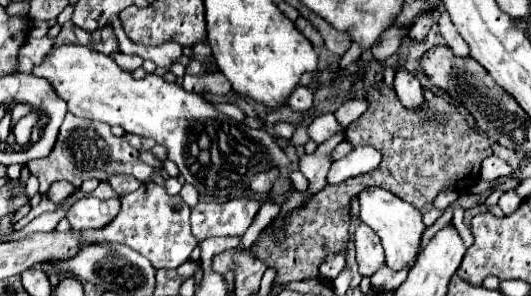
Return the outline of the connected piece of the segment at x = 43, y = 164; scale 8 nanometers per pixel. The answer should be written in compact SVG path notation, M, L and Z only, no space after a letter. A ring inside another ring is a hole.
M67 112L67 116L65 116L65 122L59 130L59 136L57 136L57 142L55 142L51 154L41 160L31 160L27 164L27 168L33 176L37 176L39 184L41 184L41 196L45 196L51 182L55 182L55 180L67 180L79 188L81 182L87 178L107 180L107 178L123 172L123 174L133 174L137 180L147 184L147 182L151 182L151 176L157 172L157 168L139 162L137 150L131 148L123 138L113 136L111 128L107 124L77 118L71 112Z

